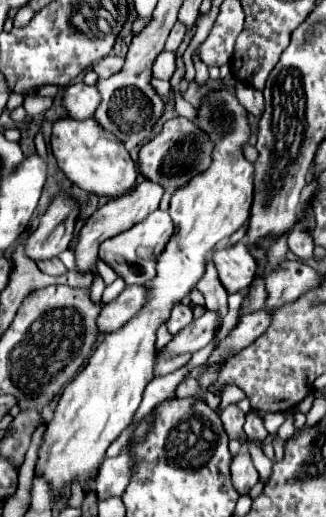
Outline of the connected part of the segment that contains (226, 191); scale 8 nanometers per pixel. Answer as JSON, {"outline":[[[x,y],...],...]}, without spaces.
{"outline":[[[220,87],[218,91],[210,91],[200,101],[200,107],[196,113],[196,125],[208,135],[210,141],[214,141],[212,163],[206,171],[192,177],[184,187],[176,189],[172,195],[170,217],[174,221],[176,231],[174,231],[172,239],[168,241],[166,249],[162,251],[162,255],[158,257],[158,265],[156,265],[158,275],[146,283],[148,301],[146,301],[144,309],[132,321],[128,321],[122,329],[112,331],[104,337],[104,341],[94,349],[92,357],[88,359],[88,365],[64,387],[62,397],[56,405],[54,417],[46,423],[46,431],[42,435],[42,445],[38,449],[38,461],[36,461],[34,473],[44,477],[44,481],[50,487],[50,495],[56,501],[62,501],[68,497],[68,487],[74,481],[80,483],[82,489],[88,489],[94,483],[98,469],[104,461],[106,449],[132,423],[136,409],[142,401],[144,387],[152,379],[152,369],[154,369],[154,361],[156,361],[156,347],[154,347],[156,329],[168,319],[174,303],[178,303],[184,295],[188,295],[188,291],[204,275],[206,255],[210,255],[210,251],[216,247],[216,243],[224,241],[234,231],[238,231],[250,215],[252,195],[254,195],[254,165],[244,157],[244,151],[242,151],[250,139],[250,123],[248,123],[248,111],[240,105],[232,87]]]}

